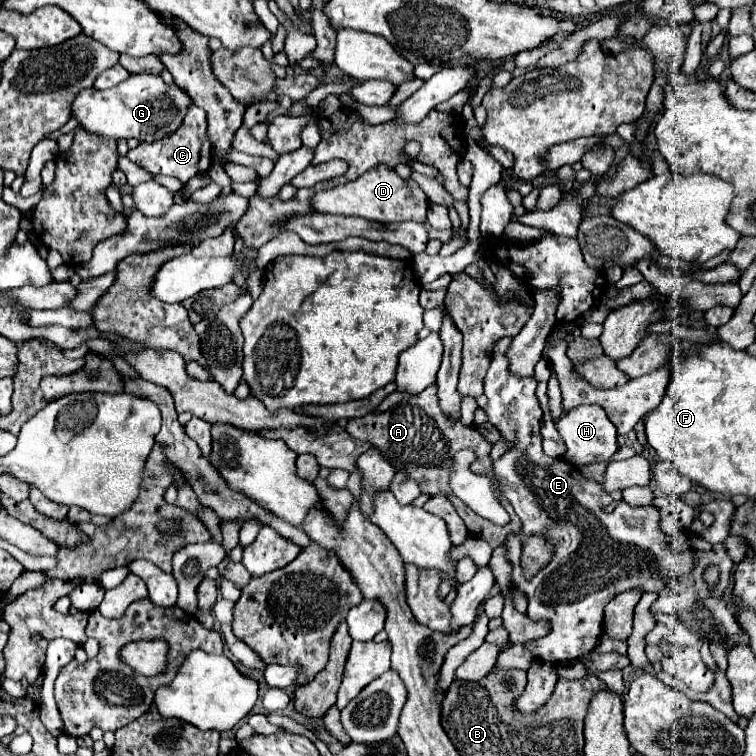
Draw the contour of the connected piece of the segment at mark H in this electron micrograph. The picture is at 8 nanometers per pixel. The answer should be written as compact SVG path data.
M585 405L585 407L575 407L573 411L567 411L557 421L557 431L561 433L563 443L567 447L563 459L573 467L581 467L581 465L587 465L587 463L599 463L599 461L609 463L611 457L619 449L619 445L617 445L617 429L609 421L607 413L601 411L601 407Z

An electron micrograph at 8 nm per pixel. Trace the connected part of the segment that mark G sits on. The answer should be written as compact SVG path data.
M129 75L123 83L113 89L83 89L77 93L75 101L71 103L71 117L79 121L87 133L97 133L111 139L139 139L145 143L161 141L167 135L175 133L183 117L187 115L189 107L193 105L191 97L177 87L175 83L167 85L159 75Z

